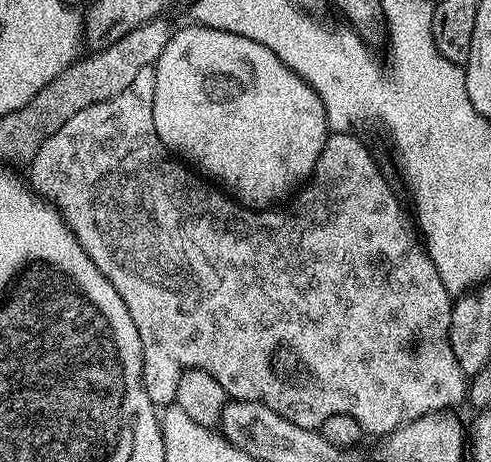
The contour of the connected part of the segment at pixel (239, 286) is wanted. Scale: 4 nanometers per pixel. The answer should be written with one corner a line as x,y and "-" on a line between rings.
156,67
145,68
131,81
131,86
123,90
123,94
107,102
95,102
95,106
87,106
87,110
79,110
75,118
67,118
67,122
63,122
63,126
59,126
47,142
43,142
39,154
35,154
33,163
27,168
27,180
33,191
56,207
91,262
95,262
97,269
123,298
135,322
135,330
139,330
143,358
141,377
147,398
151,398
153,405
168,406
174,403
182,371
198,368
211,374
211,378
215,378
215,382
219,382
219,386
223,386
232,399
265,404
275,410
275,414
283,414
287,422
295,422
295,426
304,428
320,429
331,414
351,414
351,418
359,422
362,433
369,435
370,432
379,438
393,432
400,424
429,412
456,409
456,404
466,399
467,377
449,345
454,297
443,286
435,266
429,260
429,253
419,243
418,237
409,233
405,212
388,178
381,173
376,158
369,153
368,146
353,132
333,132
325,138
312,176
288,203
272,210
246,208
226,195
220,187
190,170
180,159
174,158
165,147
155,130
153,117
156,73

